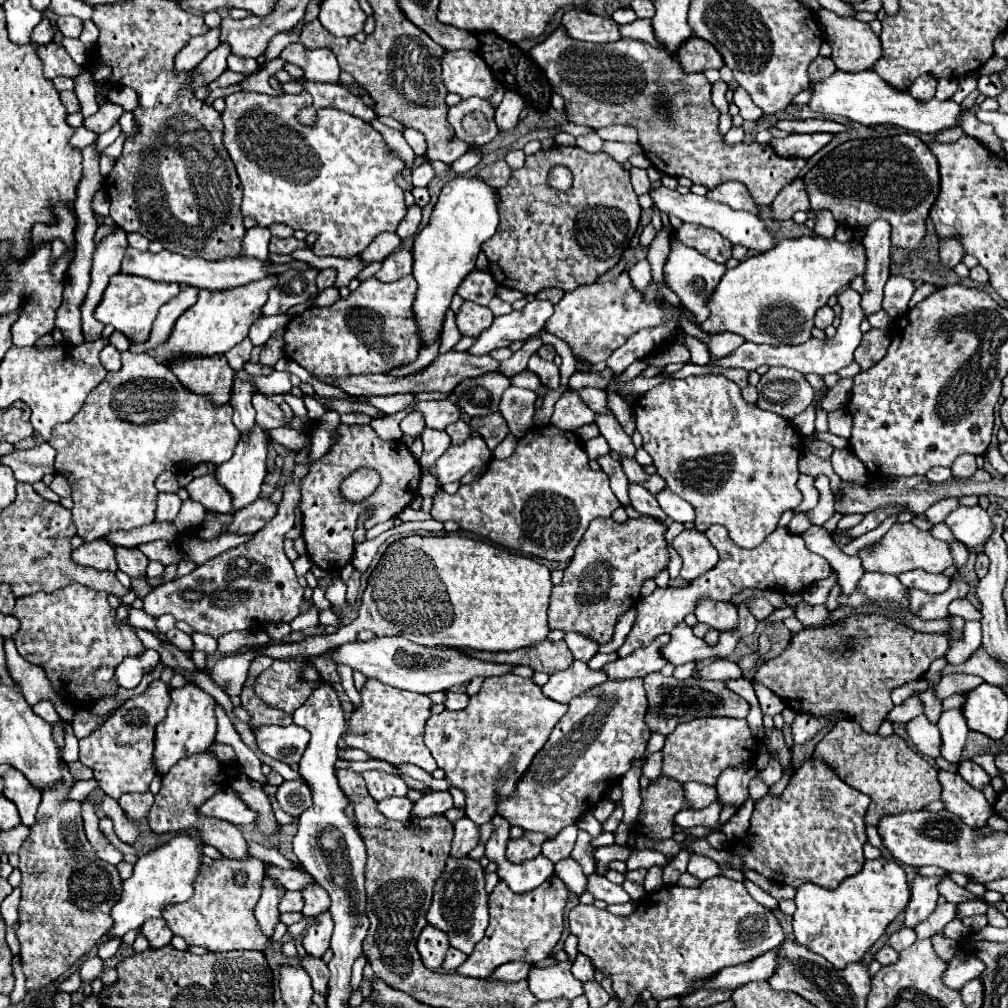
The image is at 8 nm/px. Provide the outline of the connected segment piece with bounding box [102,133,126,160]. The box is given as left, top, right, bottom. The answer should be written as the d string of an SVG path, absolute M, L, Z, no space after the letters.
M121 133L119 137L115 140L115 142L111 144L111 147L107 147L106 149L104 149L102 154L107 155L117 160L122 153L125 140L126 138L124 134Z

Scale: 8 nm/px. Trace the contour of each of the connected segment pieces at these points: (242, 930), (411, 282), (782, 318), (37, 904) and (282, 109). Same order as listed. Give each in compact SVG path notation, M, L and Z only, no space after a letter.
M249 857L245 861L235 859L215 859L213 865L201 865L195 877L195 893L189 901L179 905L169 905L163 911L173 935L179 935L187 945L203 945L211 951L231 951L231 949L255 949L263 951L269 939L261 933L257 919L253 915L255 905L261 897L265 863Z
M407 275L395 283L381 283L371 277L363 281L347 299L341 299L331 309L311 307L303 315L297 315L289 321L285 329L285 357L297 361L309 373L323 377L347 377L347 375L371 375L371 373L387 373L393 367L413 363L419 355L419 337L417 325L413 319L413 301L415 301L417 281L413 275Z
M805 235L799 239L785 239L775 249L759 253L741 261L735 269L727 269L715 293L709 299L709 319L701 325L707 333L731 331L741 335L751 343L767 343L767 345L799 345L811 339L811 329L815 327L813 317L815 311L827 305L831 295L837 295L843 287L847 287L857 275L865 273L865 249L859 239L839 243L837 239L823 239L817 235Z
M63 785L47 787L43 791L43 801L37 811L37 823L31 827L27 841L19 849L19 871L23 875L21 883L21 903L19 903L19 929L17 939L21 943L21 969L25 975L27 991L39 991L49 983L57 981L69 967L81 961L111 929L111 909L121 897L121 877L117 867L95 857L91 843L85 837L81 803L67 801L69 789Z
M243 91L229 95L225 101L227 109L221 115L225 125L223 143L243 185L241 211L245 217L257 219L261 227L285 223L293 229L303 229L305 233L317 233L313 253L319 257L355 257L379 233L397 229L407 213L407 205L395 177L403 171L405 161L391 155L383 135L369 123L339 109L319 109L315 127L301 125L295 119L297 111L313 103L307 91L281 97Z

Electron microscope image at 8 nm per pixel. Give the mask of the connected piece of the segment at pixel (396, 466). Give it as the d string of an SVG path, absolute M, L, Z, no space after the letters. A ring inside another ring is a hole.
M341 425L337 443L331 447L331 451L325 457L321 457L319 461L315 461L315 465L311 465L311 471L301 481L301 503L299 503L299 507L301 507L301 513L303 513L303 539L305 539L305 545L307 545L309 561L315 563L317 567L325 569L325 571L339 571L345 565L349 565L349 561L353 557L353 545L355 545L353 543L353 531L355 531L355 523L357 523L359 513L363 509L367 509L369 505L373 507L373 517L369 517L365 521L365 529L371 529L377 523L395 517L399 511L409 507L411 501L415 499L417 489L419 489L419 479L421 479L421 467L419 467L419 463L415 465L415 457L411 455L409 447L403 441L383 441L369 425ZM361 467L375 469L381 477L381 483L379 483L379 489L375 493L371 493L369 501L353 503L353 501L343 499L341 483Z

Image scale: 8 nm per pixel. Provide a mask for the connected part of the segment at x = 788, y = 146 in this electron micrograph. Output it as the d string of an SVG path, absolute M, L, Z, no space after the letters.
M813 133L813 135L789 135L785 139L773 139L773 149L783 157L811 157L823 149L833 139L831 133Z

